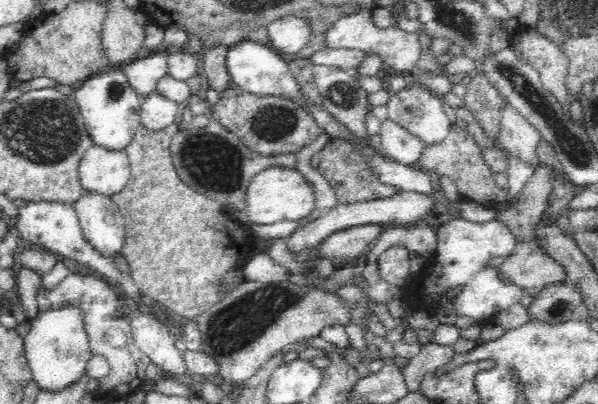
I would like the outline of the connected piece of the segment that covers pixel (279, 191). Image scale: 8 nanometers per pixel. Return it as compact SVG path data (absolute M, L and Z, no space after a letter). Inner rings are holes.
M267 167L267 169L259 171L251 179L246 194L247 210L245 213L251 224L271 225L278 221L303 220L316 209L313 186L297 168Z

